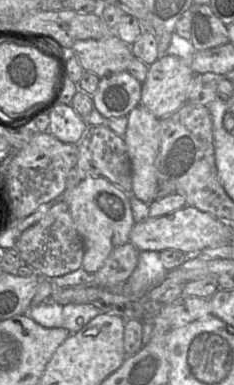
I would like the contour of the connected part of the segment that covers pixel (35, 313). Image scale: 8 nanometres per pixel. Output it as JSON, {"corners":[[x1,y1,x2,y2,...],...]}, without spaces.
{"corners":[[54,301,31,307,24,315,45,328,64,328,70,333,78,332,101,312,90,304,60,305]]}

